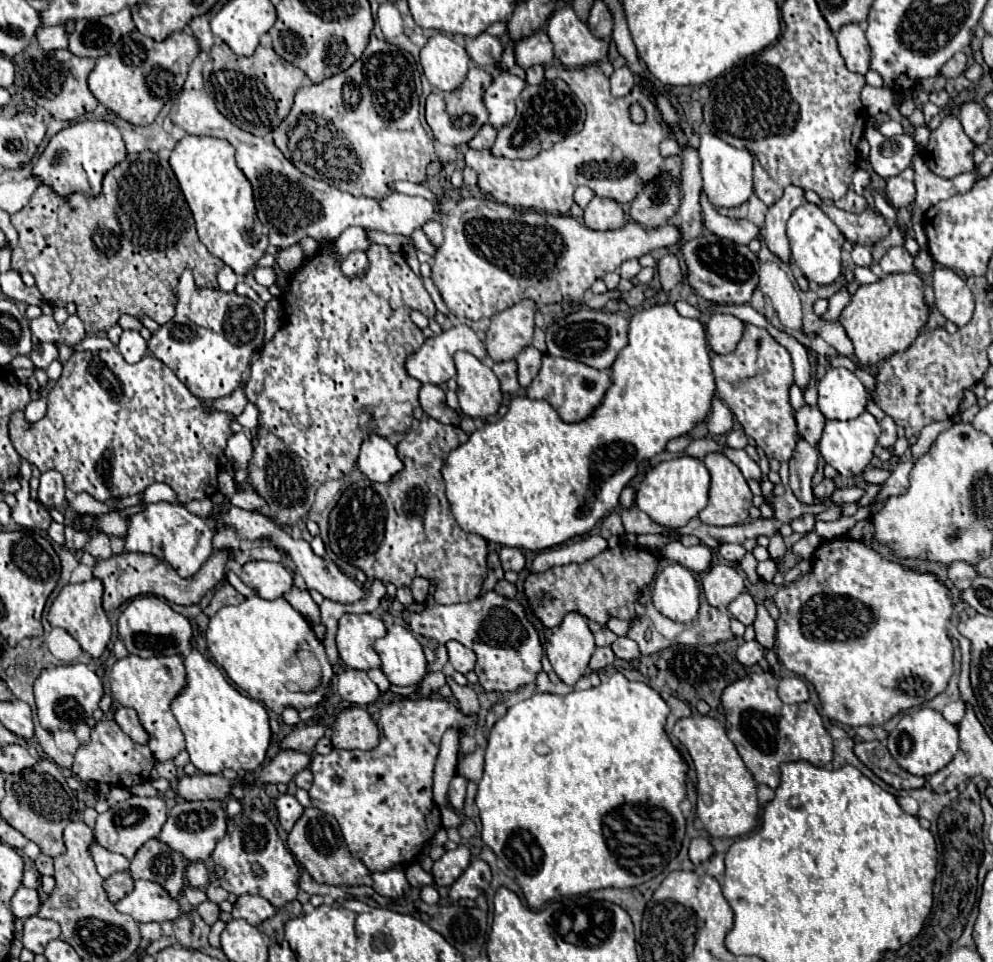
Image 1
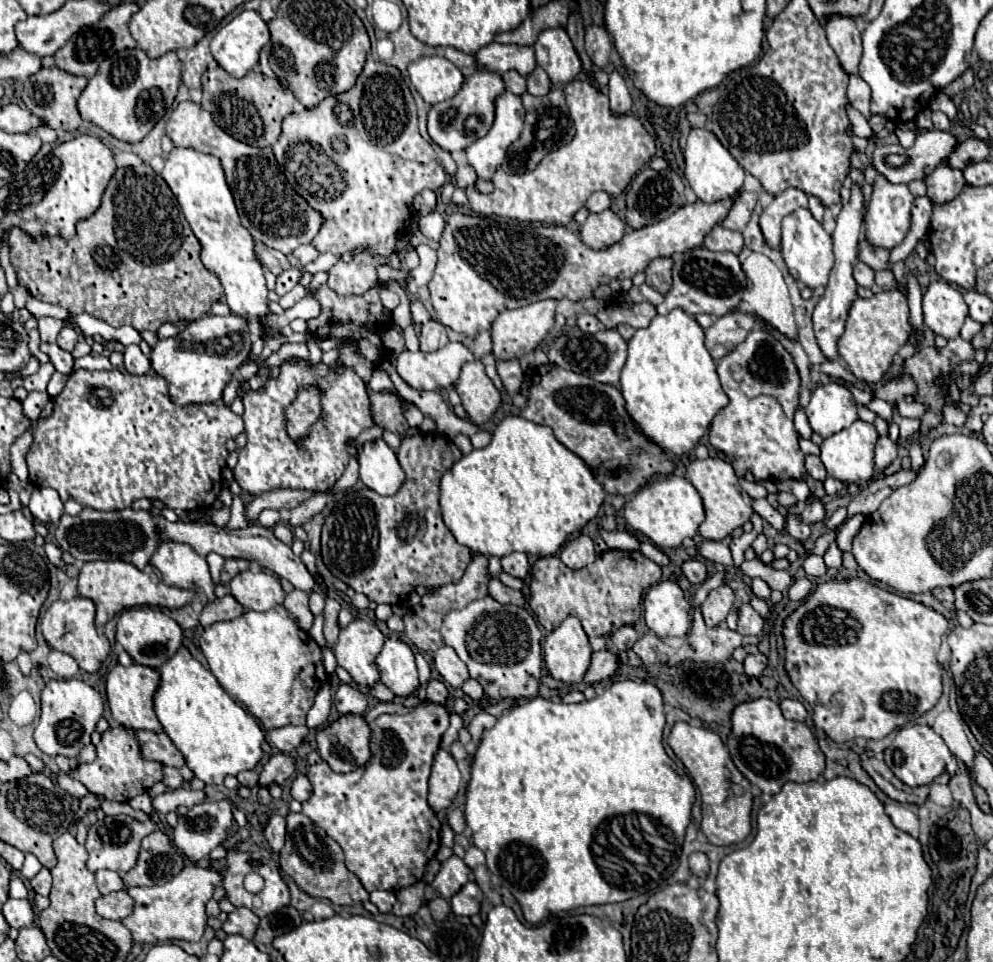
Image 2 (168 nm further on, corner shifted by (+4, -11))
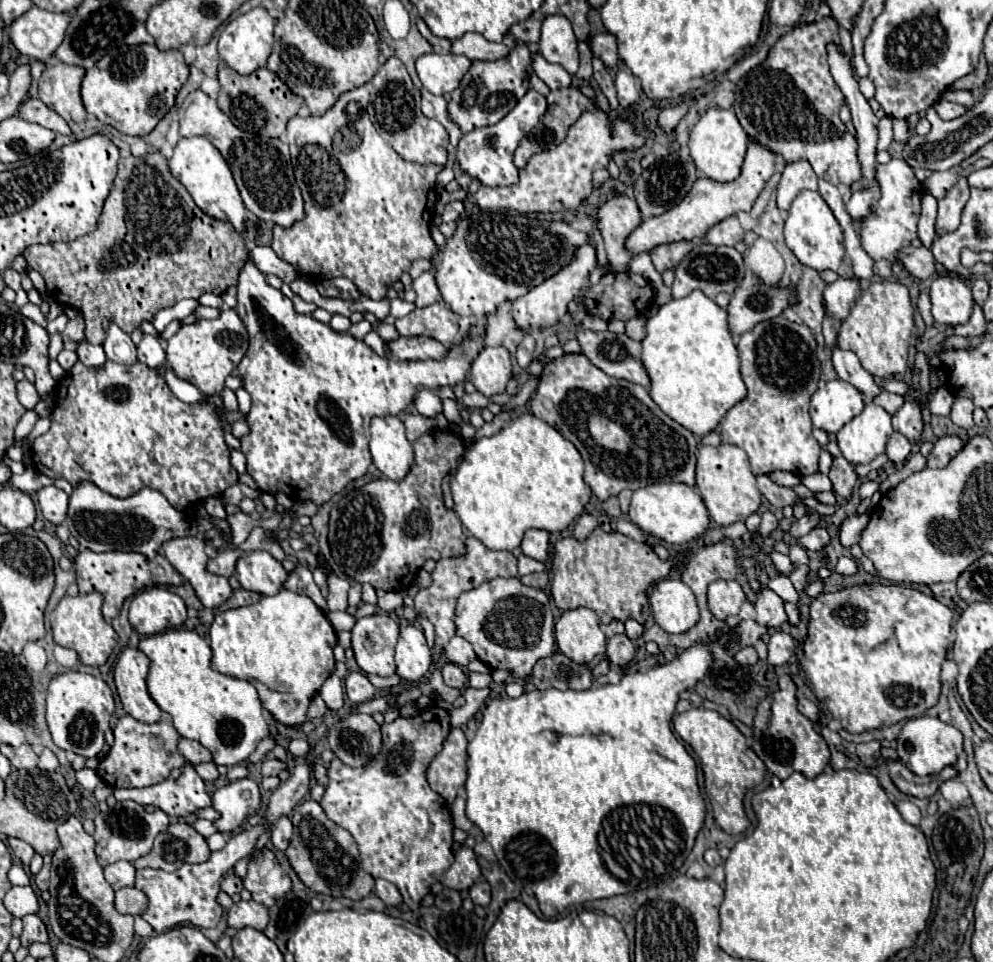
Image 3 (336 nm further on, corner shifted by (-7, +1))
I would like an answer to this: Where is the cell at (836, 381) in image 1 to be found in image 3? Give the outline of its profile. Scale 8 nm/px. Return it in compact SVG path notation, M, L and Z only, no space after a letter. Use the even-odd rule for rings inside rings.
M836 378L818 388L810 402L810 416L816 428L838 432L846 422L864 410L862 394L848 382Z

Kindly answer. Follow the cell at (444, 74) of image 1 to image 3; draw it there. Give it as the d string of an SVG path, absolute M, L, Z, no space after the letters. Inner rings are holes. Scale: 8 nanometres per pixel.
M424 54L416 60L416 72L422 84L432 94L450 94L458 88L460 80L470 68L470 60L466 56L456 54Z

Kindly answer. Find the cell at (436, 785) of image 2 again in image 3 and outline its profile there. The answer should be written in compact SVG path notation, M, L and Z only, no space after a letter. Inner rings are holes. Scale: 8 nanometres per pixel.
M452 728L444 750L430 762L428 784L434 788L448 804L454 802L458 788L466 782L466 762L468 762L468 740L460 728Z

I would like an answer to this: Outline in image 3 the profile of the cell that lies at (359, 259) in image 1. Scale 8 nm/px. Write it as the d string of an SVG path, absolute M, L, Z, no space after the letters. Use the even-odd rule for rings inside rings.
M390 56L382 66L380 70L374 74L372 80L368 80L366 84L342 94L336 104L322 116L308 116L308 118L302 118L302 116L294 116L290 122L288 122L288 144L290 144L290 156L294 160L294 174L296 174L296 180L298 180L298 186L302 188L302 196L306 200L306 220L294 224L294 228L278 228L274 226L274 240L272 240L272 250L288 264L296 264L300 268L300 272L304 274L310 274L310 276L316 276L316 278L336 278L336 276L348 276L356 286L358 290L372 298L372 300L382 300L386 296L386 290L388 286L398 280L404 272L410 270L410 264L418 258L432 258L432 254L436 252L436 246L432 242L432 236L430 236L430 230L428 230L428 224L432 220L432 214L434 214L434 204L436 204L436 190L434 190L434 184L436 184L436 176L438 172L446 166L448 162L448 136L446 136L446 130L442 128L440 122L436 120L430 120L422 114L422 96L420 96L420 90L414 86L410 74L406 72L406 66L402 64L402 60L398 60L396 56Z

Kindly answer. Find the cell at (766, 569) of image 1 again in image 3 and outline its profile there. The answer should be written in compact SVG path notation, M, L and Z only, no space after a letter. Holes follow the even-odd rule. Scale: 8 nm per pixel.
M778 574L774 580L768 582L768 586L770 586L782 600L786 600L786 602L798 602L798 592L794 590L794 586L792 586L792 582L790 582L788 576Z

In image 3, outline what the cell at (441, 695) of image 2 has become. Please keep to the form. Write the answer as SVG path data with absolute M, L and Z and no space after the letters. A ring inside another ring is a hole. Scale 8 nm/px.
M444 662L442 668L440 668L440 672L442 672L442 678L444 678L446 686L462 690L468 684L468 676L464 674L464 670L460 666L452 664L452 662Z

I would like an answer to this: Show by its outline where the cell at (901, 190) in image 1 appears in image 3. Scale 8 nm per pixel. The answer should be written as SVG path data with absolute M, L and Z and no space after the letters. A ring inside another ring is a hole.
M892 158L888 164L878 164L878 182L882 196L878 208L860 224L860 242L862 248L872 256L872 260L896 260L896 252L908 246L918 234L918 218L922 210L922 184L914 176L914 170L900 158Z

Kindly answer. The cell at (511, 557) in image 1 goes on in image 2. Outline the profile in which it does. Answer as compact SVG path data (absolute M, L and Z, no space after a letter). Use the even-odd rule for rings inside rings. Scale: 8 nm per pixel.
M511 552L509 556L501 558L501 564L503 564L503 570L511 576L517 576L517 578L525 578L529 574L529 562L527 562L527 554L523 552Z

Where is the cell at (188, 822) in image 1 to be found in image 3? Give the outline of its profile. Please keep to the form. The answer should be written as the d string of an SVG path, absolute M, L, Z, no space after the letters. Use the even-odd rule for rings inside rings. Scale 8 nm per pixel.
M242 778L220 786L212 794L212 808L218 812L218 818L212 822L214 828L222 834L238 830L246 816L260 808L258 784L250 778Z

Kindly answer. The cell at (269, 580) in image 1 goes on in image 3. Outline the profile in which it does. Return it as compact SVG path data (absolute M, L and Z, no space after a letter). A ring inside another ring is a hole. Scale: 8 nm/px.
M256 550L238 560L236 578L244 590L252 590L262 596L274 596L284 586L288 572L268 552Z

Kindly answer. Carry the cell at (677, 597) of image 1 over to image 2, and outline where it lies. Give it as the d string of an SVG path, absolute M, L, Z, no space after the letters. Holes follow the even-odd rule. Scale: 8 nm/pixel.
M659 582L651 586L643 598L647 628L667 640L671 636L685 638L689 630L689 602L675 582Z

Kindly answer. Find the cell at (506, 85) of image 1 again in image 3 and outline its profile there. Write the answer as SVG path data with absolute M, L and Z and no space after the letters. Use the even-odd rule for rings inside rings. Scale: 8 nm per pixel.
M530 88L524 94L524 98L520 98L518 104L510 110L510 114L506 114L498 124L476 128L460 138L460 144L456 148L456 158L460 162L460 168L464 172L468 172L472 178L478 178L484 186L516 184L518 170L512 162L512 154L514 154L518 142L522 140L522 136L526 136L534 128L534 124L538 124L538 120L544 116L544 112L546 112L546 98L542 94L538 94L534 88Z

